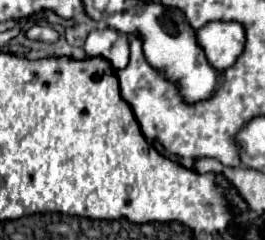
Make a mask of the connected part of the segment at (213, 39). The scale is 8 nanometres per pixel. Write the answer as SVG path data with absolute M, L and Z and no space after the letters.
M209 22L197 30L197 42L203 48L209 64L223 72L243 52L245 30L237 22Z

